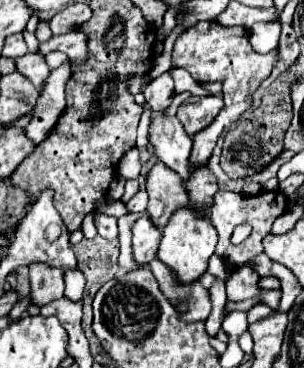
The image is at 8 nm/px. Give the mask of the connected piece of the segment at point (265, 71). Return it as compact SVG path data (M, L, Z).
M198 22L196 26L180 34L180 38L174 44L172 64L188 70L196 82L222 82L222 96L224 96L224 108L220 110L218 118L214 118L214 122L206 126L206 130L200 130L194 136L194 148L190 156L192 166L208 162L216 146L216 140L252 106L254 92L270 76L276 60L278 50L272 50L270 54L254 52L248 34L242 27L218 26L218 22Z

